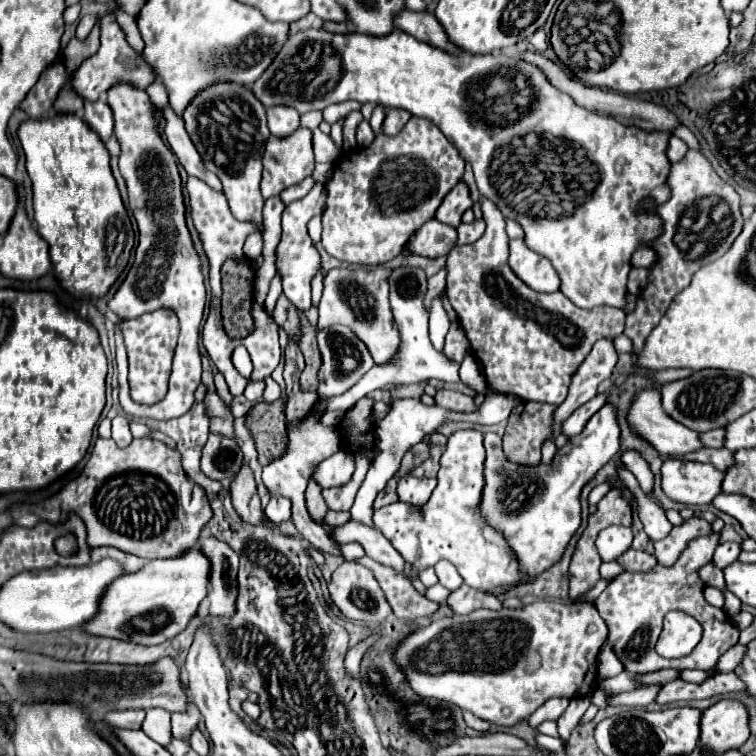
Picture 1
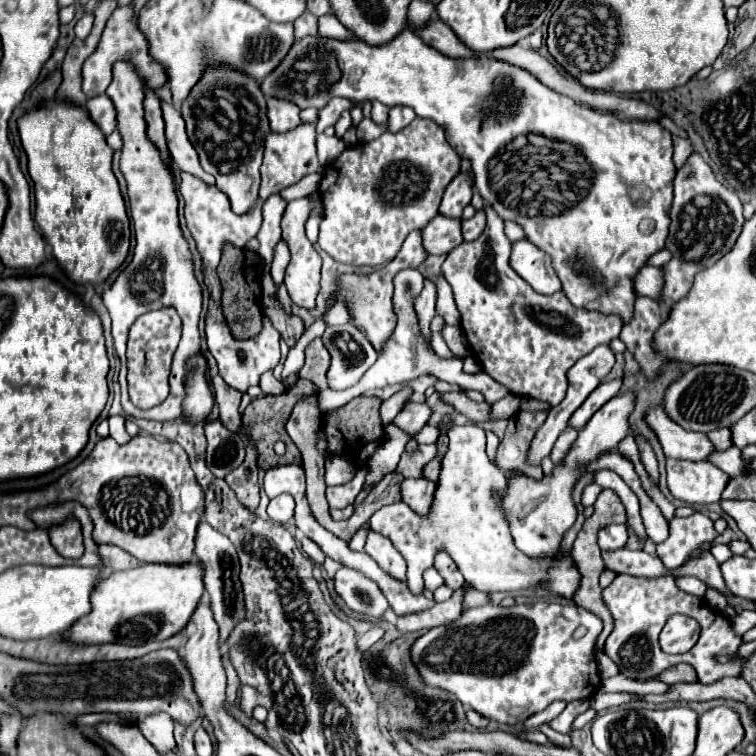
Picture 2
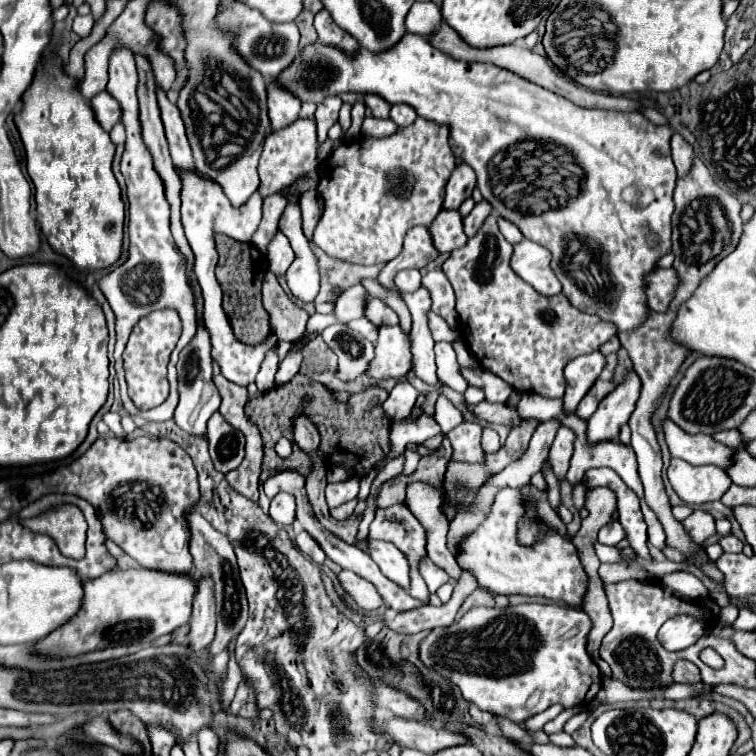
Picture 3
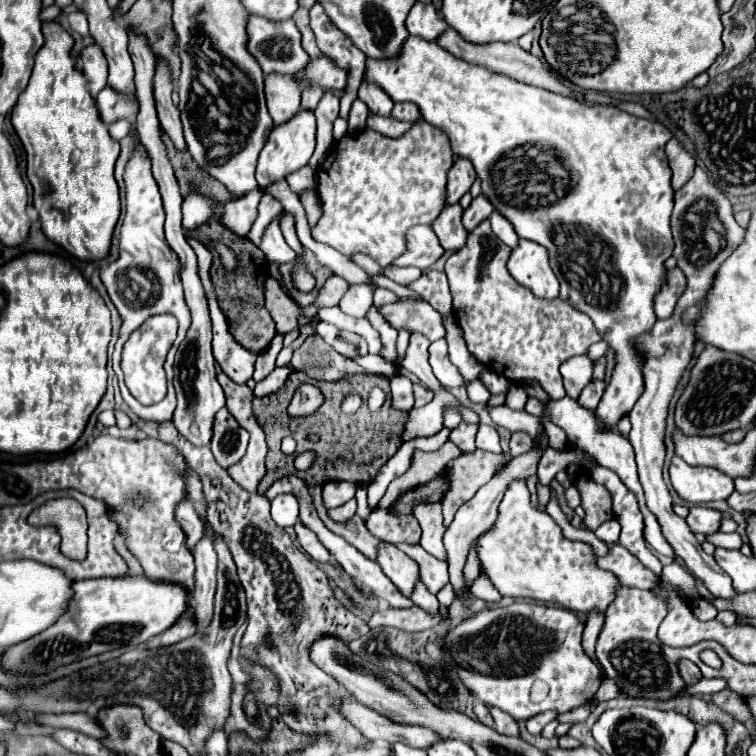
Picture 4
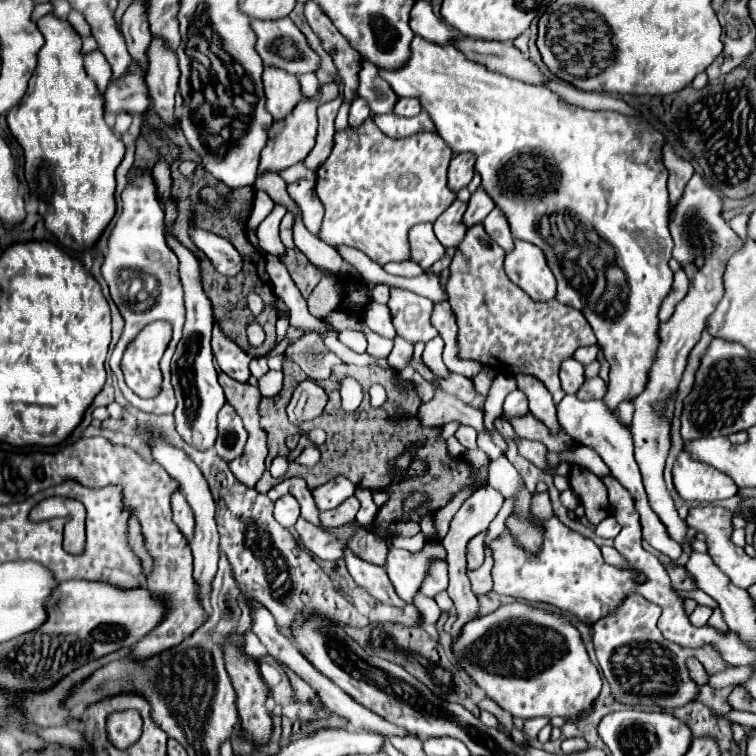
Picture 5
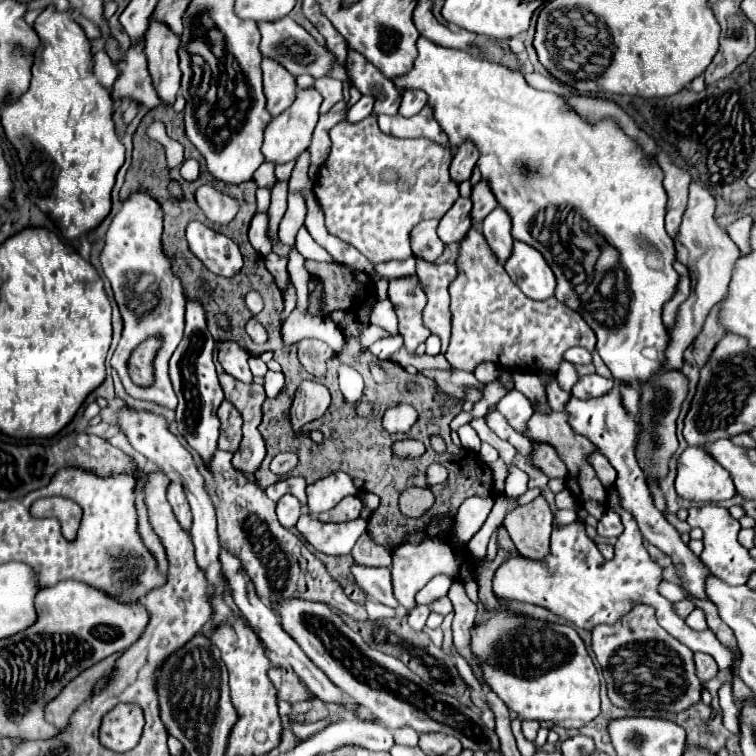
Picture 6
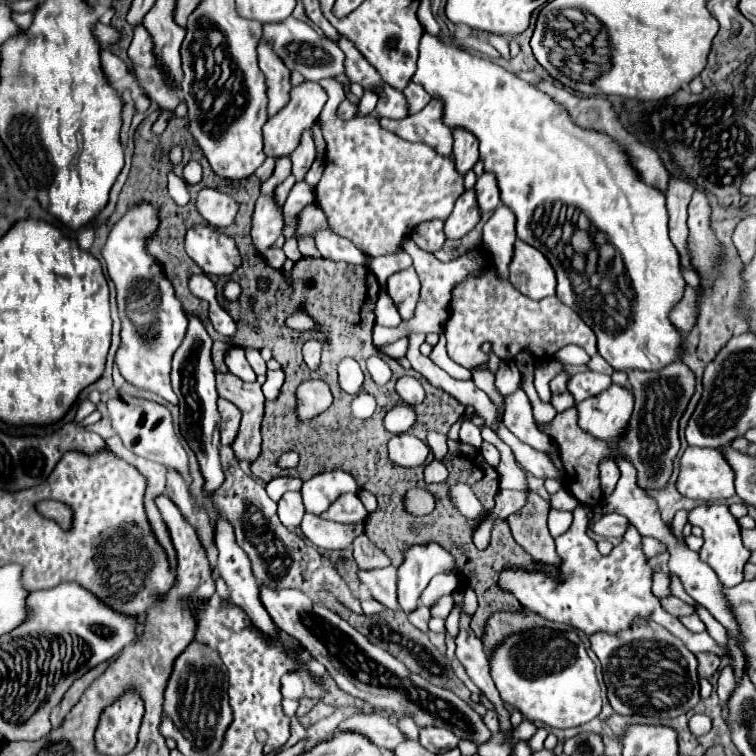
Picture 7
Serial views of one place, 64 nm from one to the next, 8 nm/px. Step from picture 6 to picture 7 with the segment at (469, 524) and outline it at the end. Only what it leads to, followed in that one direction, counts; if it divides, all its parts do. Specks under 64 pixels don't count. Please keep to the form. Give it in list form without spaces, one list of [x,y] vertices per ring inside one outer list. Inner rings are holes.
[[[456,484],[450,492],[452,492],[452,498],[454,498],[460,514],[464,514],[464,518],[468,518],[472,522],[480,522],[482,520],[482,514],[486,510],[484,510],[480,500],[474,496],[474,492],[466,484]]]

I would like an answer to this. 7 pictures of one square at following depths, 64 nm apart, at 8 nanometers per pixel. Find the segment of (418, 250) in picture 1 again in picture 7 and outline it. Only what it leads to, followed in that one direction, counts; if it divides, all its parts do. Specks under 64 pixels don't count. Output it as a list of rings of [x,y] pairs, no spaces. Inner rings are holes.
[[[468,190],[456,200],[454,210],[444,222],[444,234],[450,240],[458,240],[464,234],[468,234],[478,224],[478,220],[480,220],[480,212],[478,212],[476,196],[474,196],[474,190]]]

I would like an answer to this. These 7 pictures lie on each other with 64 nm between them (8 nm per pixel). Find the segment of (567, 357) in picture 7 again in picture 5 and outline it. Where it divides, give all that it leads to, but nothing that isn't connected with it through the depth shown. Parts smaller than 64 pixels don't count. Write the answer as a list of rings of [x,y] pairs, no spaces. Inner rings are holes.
[[[592,344],[592,346],[586,346],[586,348],[580,348],[580,350],[576,350],[574,358],[576,358],[576,360],[580,358],[580,362],[584,362],[584,364],[590,364],[592,360],[596,360],[598,352],[600,352],[600,346],[598,346],[598,344]]]

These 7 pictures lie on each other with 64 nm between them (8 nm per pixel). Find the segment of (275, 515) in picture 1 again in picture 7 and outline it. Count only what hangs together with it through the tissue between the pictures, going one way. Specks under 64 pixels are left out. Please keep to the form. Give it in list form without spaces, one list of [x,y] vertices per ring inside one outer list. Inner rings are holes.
[[[286,492],[280,502],[278,502],[278,516],[280,522],[288,528],[288,530],[296,530],[302,522],[304,516],[304,504],[302,504],[302,496],[298,492]]]

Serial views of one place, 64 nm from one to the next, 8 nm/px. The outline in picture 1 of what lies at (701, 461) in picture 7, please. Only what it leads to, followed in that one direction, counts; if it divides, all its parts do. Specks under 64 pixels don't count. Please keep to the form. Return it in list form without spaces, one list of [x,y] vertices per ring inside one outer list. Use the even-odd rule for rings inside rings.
[[[666,460],[660,472],[664,494],[670,500],[686,506],[710,504],[712,498],[722,490],[724,472],[712,464]]]

